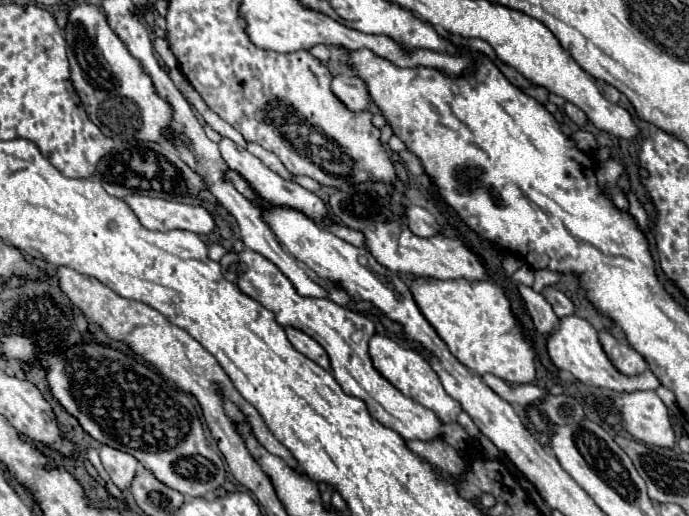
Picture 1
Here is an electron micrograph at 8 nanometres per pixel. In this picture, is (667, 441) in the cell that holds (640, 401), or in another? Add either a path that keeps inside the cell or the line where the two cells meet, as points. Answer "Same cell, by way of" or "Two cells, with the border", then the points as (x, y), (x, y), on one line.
Same cell, by way of (647, 413), (657, 419)

